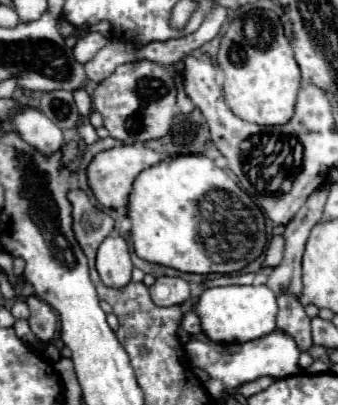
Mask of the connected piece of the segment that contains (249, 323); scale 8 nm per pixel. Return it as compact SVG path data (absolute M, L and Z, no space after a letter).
M265 284L207 288L199 296L193 312L199 316L203 332L213 342L247 342L247 340L265 336L277 328L275 326L275 314L277 314L275 292L271 292Z

